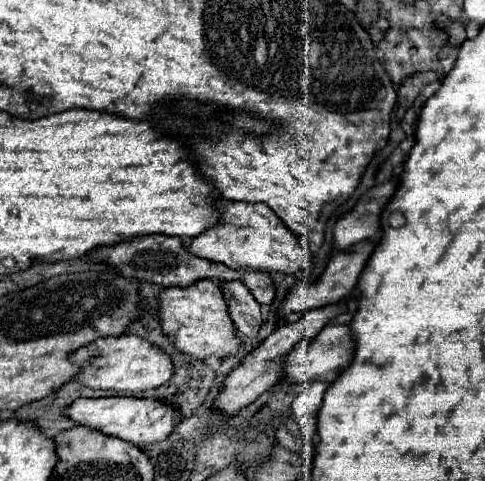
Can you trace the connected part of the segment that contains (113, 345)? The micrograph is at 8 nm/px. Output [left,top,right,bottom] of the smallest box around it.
[70,334,172,392]

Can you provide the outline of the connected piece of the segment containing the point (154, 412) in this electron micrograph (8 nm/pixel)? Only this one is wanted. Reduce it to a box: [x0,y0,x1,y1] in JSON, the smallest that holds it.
[66,396,182,444]

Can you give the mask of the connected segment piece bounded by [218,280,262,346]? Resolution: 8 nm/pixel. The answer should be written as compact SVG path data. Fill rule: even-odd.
M218 280L222 294L228 302L230 318L238 330L240 336L248 336L252 344L258 344L258 330L262 326L260 316L260 304L254 300L250 290L240 280Z

